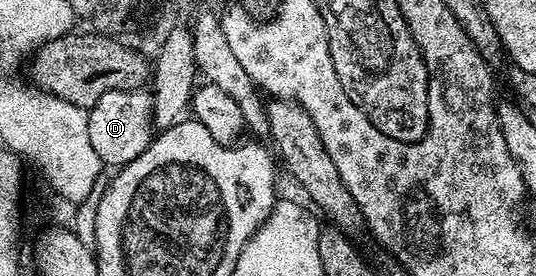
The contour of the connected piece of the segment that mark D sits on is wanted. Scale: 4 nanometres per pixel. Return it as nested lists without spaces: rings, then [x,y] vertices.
[[[145,88],[108,91],[92,106],[87,115],[89,142],[100,155],[103,166],[121,167],[140,155],[152,140],[154,98]]]

